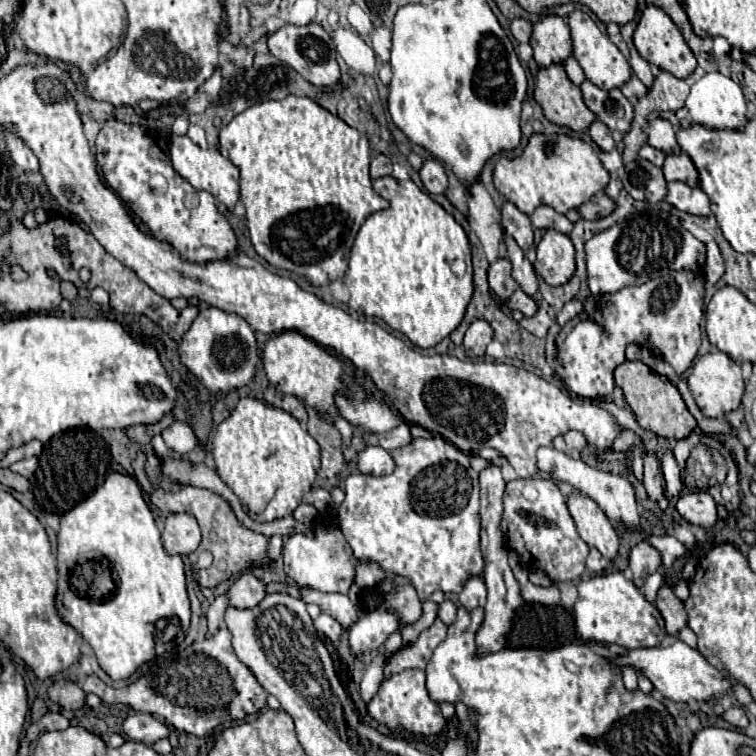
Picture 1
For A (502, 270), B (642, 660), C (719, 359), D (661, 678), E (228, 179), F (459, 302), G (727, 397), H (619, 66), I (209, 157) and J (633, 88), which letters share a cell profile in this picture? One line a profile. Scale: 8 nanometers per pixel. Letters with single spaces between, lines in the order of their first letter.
A
B D
C G
E I
F
H
J

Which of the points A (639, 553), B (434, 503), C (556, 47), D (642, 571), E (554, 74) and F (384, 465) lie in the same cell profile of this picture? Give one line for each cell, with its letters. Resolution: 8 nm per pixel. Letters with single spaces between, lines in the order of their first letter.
A D
B
C
E
F

